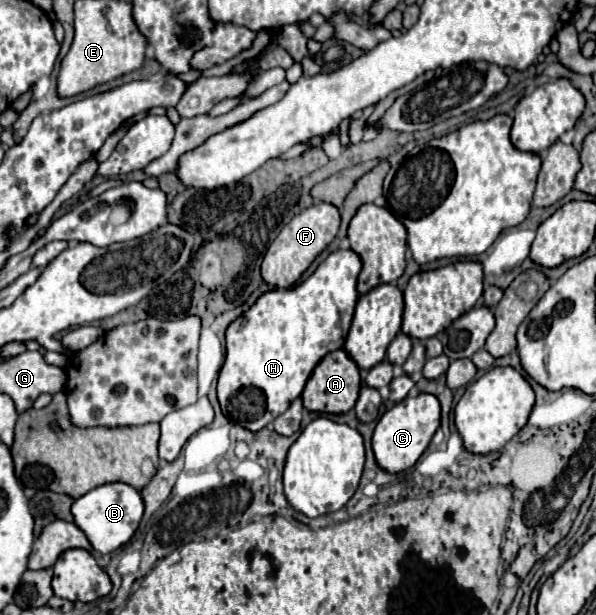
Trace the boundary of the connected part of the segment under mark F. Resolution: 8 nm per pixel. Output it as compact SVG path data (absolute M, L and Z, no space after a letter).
M318 202L318 204L312 204L310 208L302 210L300 214L296 214L282 228L282 232L276 236L276 240L270 244L270 248L262 260L262 266L260 266L262 280L274 288L294 286L300 280L300 276L304 274L304 270L312 264L312 260L334 240L338 228L340 228L340 212L334 204Z

